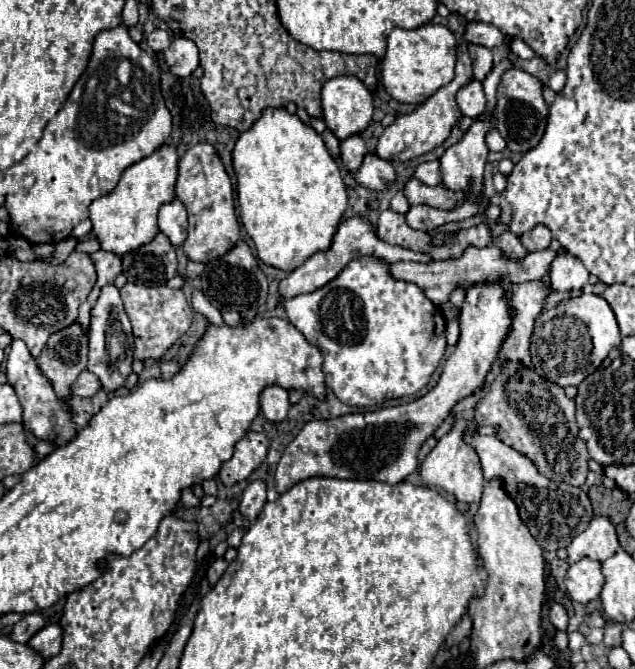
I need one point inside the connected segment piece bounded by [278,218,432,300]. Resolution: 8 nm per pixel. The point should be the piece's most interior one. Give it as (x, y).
(354, 238)

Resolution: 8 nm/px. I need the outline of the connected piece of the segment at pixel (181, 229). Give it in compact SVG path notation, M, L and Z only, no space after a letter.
M178 198L160 206L158 228L170 238L172 244L180 246L184 242L186 230L188 230L188 220L186 220L186 208Z

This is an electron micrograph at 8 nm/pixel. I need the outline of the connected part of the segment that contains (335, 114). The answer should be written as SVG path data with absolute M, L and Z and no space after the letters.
M338 76L322 88L322 114L338 140L360 134L372 122L372 94L356 76Z

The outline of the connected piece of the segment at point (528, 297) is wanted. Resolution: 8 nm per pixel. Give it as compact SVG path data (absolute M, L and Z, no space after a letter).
M530 280L530 282L522 282L522 284L512 284L512 286L508 288L506 298L508 298L510 308L514 310L510 332L508 332L508 336L502 340L502 346L500 346L498 356L496 356L496 362L492 364L492 370L488 372L486 384L482 386L482 390L476 392L476 394L472 394L470 398L460 400L460 402L454 406L454 414L456 414L456 412L464 412L464 410L474 410L474 408L480 404L480 400L488 394L490 384L492 384L494 378L502 372L502 366L504 366L506 362L518 362L518 364L522 364L522 366L530 366L530 336L532 336L534 322L536 322L536 318L540 316L540 312L542 312L542 308L544 308L544 300L546 300L548 294L550 294L550 288L548 288L548 282L544 282L544 280Z

